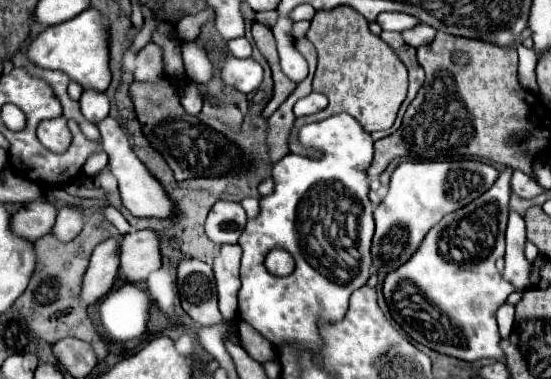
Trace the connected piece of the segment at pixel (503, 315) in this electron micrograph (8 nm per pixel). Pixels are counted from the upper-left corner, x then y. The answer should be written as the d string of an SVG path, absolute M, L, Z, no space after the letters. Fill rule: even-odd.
M506 302L498 308L498 326L500 326L500 336L502 338L506 338L510 334L512 324L514 324L514 306Z

